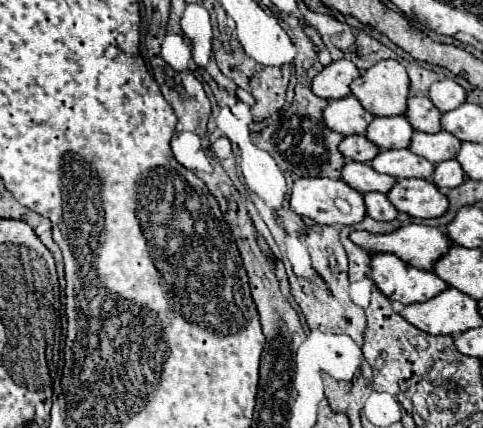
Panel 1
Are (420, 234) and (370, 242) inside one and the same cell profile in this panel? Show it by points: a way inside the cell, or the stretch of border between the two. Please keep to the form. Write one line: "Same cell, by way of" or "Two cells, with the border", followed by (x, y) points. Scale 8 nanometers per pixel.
Same cell, by way of (407, 235)

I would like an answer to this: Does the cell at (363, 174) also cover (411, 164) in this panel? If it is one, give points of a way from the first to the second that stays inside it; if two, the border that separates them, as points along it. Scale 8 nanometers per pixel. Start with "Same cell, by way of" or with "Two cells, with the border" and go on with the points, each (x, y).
Two cells, with the border (369, 164), (371, 165), (371, 167), (373, 167), (373, 169), (375, 169), (375, 171), (377, 171), (377, 173), (392, 175), (396, 180)

